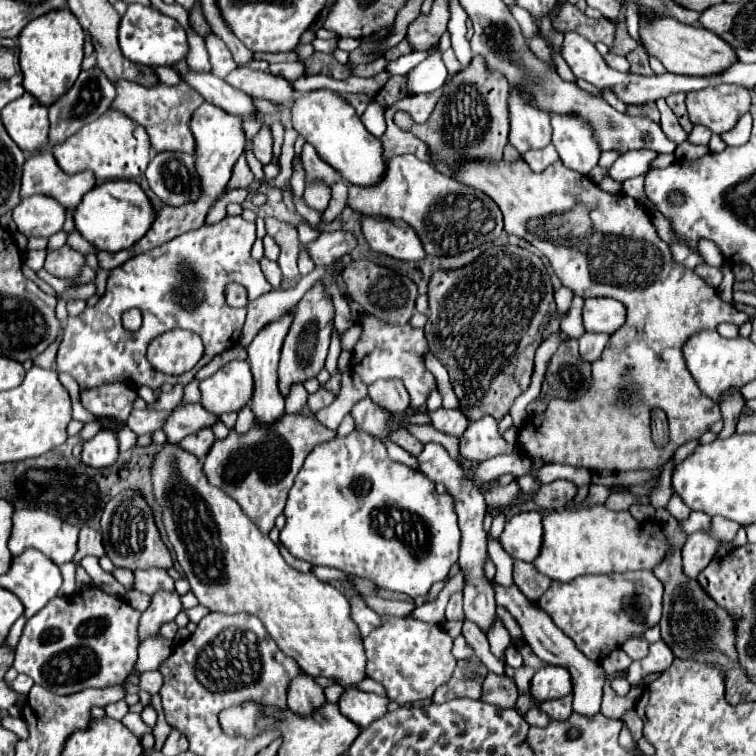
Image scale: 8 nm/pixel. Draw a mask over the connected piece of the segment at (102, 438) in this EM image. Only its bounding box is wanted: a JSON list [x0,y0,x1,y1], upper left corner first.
[81,430,119,468]

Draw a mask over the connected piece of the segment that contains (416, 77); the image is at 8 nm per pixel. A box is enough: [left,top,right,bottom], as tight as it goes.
[409,30,451,94]

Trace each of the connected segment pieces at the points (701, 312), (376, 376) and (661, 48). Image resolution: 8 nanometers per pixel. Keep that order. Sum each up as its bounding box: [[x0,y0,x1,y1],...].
[[455,160,747,470],[351,314,437,408],[639,14,737,76]]

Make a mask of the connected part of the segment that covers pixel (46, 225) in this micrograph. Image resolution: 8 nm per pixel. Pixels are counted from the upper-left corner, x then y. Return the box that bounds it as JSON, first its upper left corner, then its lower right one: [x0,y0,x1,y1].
[13,194,65,238]

